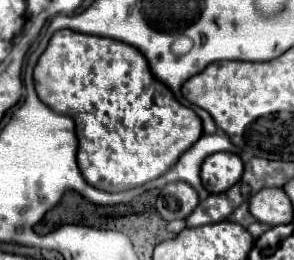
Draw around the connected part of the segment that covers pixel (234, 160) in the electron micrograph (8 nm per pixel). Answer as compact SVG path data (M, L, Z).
M214 153L204 161L202 179L204 189L210 193L228 191L234 183L240 181L244 173L244 161L236 153Z

